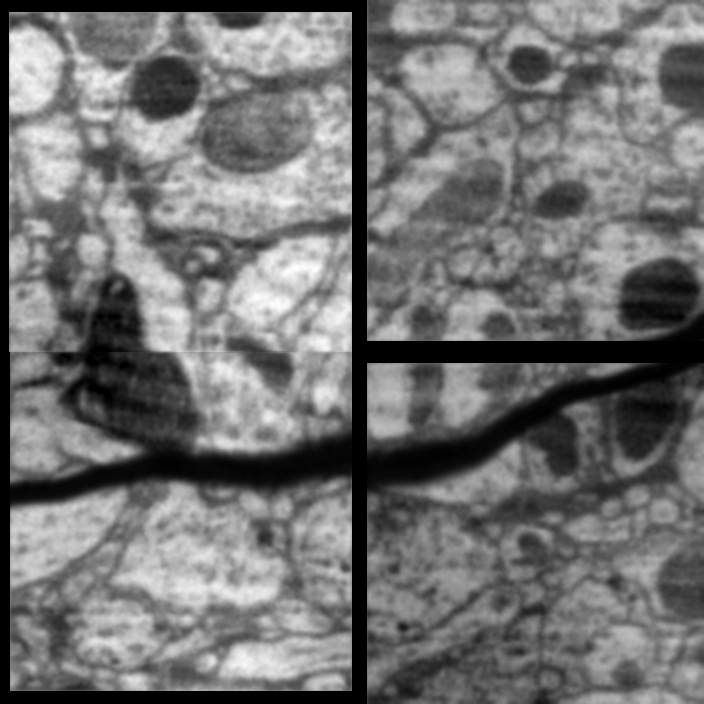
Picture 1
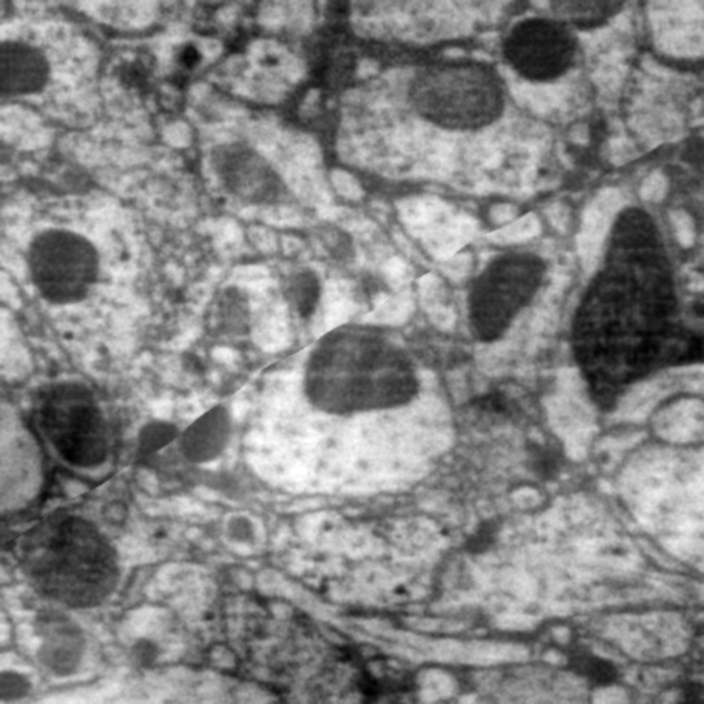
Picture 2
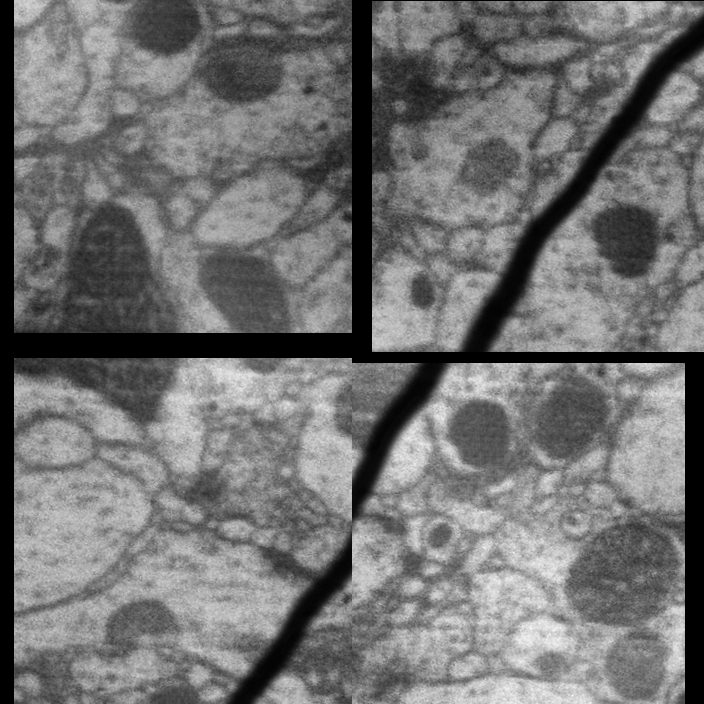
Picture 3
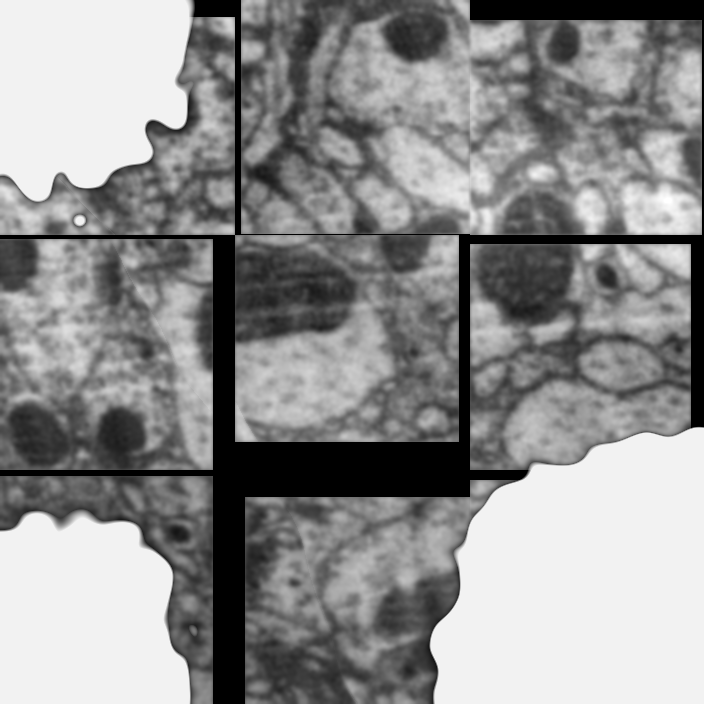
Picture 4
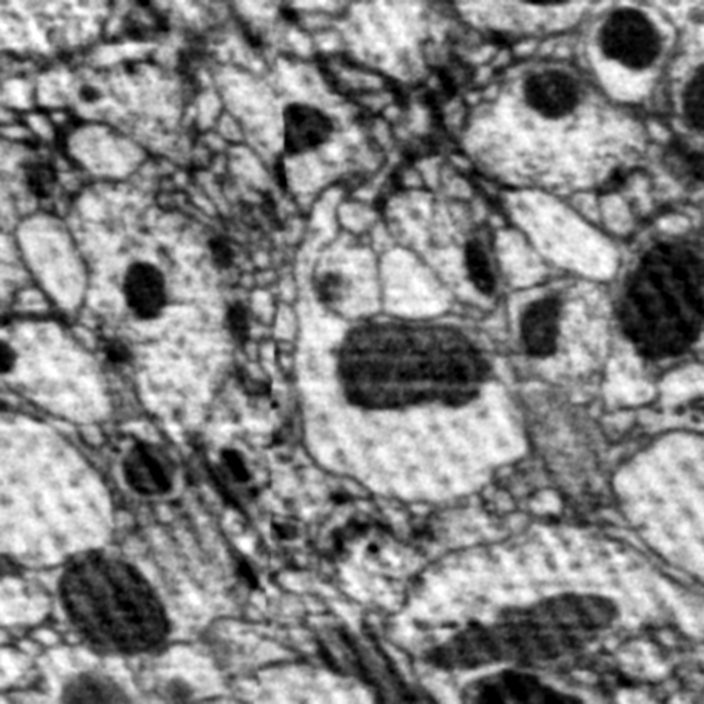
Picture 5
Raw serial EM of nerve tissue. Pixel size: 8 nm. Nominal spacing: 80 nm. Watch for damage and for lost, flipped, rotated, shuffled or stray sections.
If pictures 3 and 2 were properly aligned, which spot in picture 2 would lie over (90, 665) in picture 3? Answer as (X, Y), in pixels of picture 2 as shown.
(668, 632)

